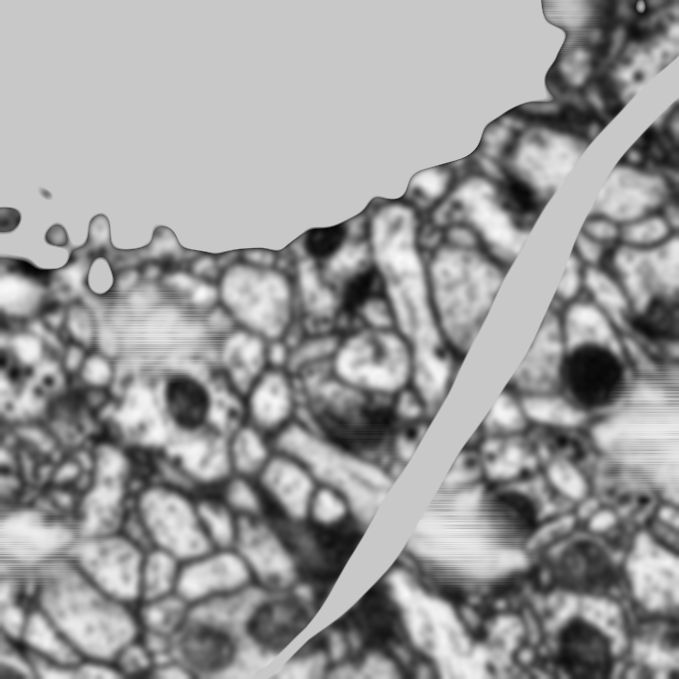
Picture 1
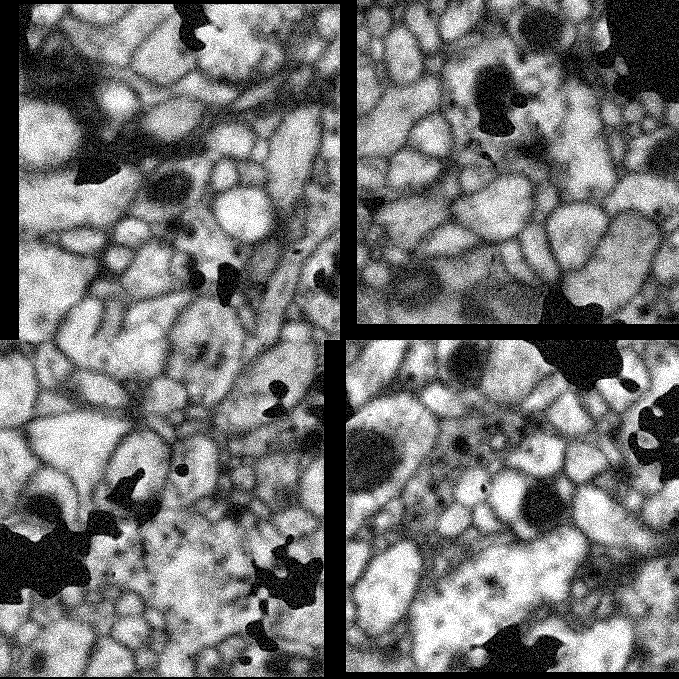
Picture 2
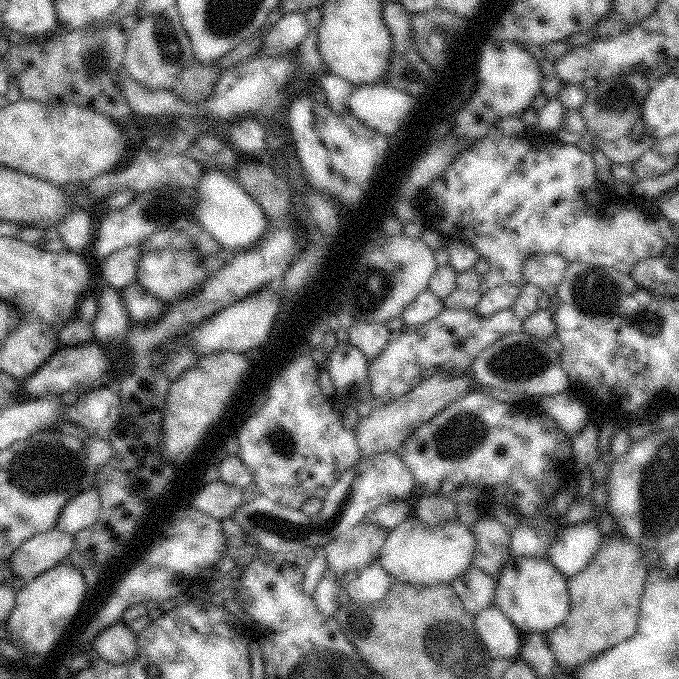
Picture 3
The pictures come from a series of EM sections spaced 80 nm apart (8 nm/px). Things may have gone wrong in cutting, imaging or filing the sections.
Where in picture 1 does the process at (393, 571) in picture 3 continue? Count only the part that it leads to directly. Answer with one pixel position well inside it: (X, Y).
(173, 520)

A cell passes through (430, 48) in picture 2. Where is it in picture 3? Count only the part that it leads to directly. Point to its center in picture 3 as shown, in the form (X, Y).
(370, 339)

